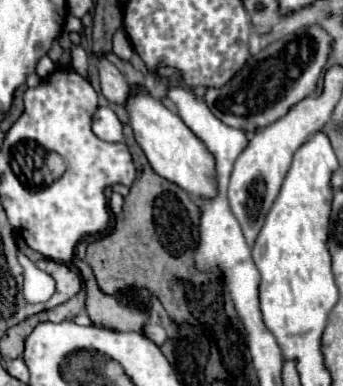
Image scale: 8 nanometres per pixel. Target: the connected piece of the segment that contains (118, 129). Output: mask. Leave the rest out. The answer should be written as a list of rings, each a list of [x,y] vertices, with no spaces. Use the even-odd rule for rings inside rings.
[[[97,108],[93,116],[93,132],[105,142],[123,142],[123,124],[111,108]]]

